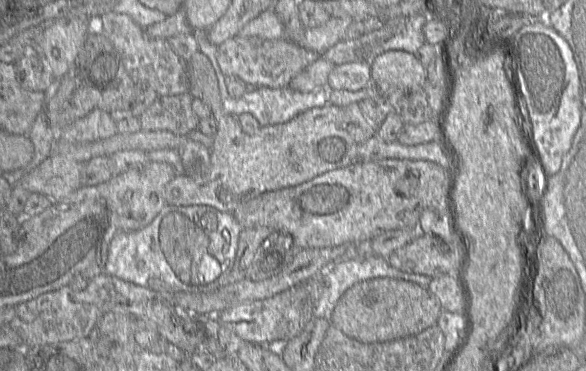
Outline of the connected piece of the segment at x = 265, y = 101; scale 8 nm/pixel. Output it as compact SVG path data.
M207 32L198 33L198 51L206 55L213 66L213 69L218 79L218 86L223 108L227 113L235 117L238 117L243 113L250 113L257 119L261 127L270 126L286 123L300 113L303 113L314 107L323 107L329 103L329 89L327 87L314 89L310 92L300 92L297 90L293 90L289 87L269 88L265 86L260 86L254 91L245 92L241 98L234 99L228 93L225 77L217 62L217 50L218 46L212 44L209 41L207 37Z

